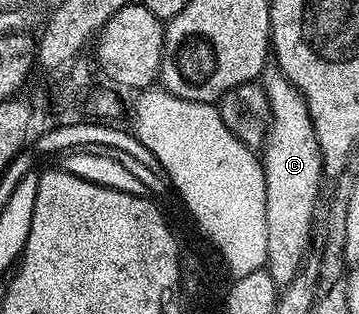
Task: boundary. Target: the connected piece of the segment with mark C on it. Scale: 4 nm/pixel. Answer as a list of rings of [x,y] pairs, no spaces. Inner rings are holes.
[[[278,72],[269,74],[266,75],[267,82],[262,83],[271,109],[271,125],[267,127],[267,136],[261,147],[269,228],[269,252],[265,269],[273,276],[276,287],[282,288],[288,286],[305,265],[307,249],[311,246],[315,205],[319,202],[319,185],[325,182],[325,175],[323,157],[307,111],[307,101],[288,78]]]

